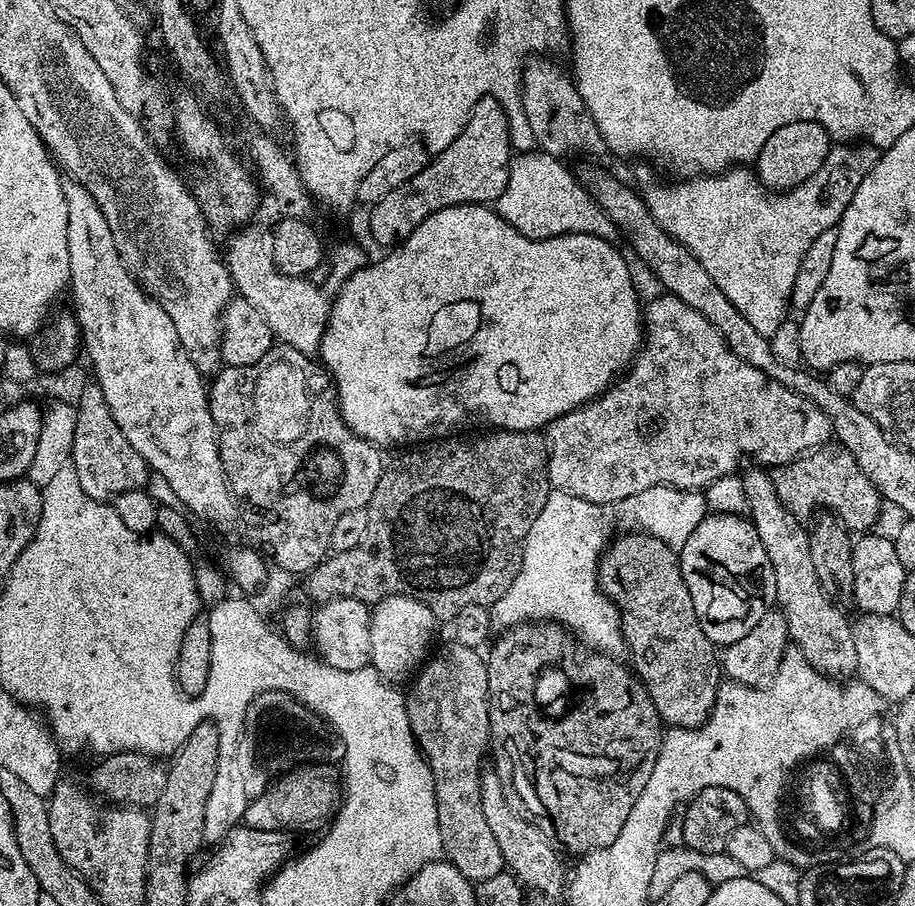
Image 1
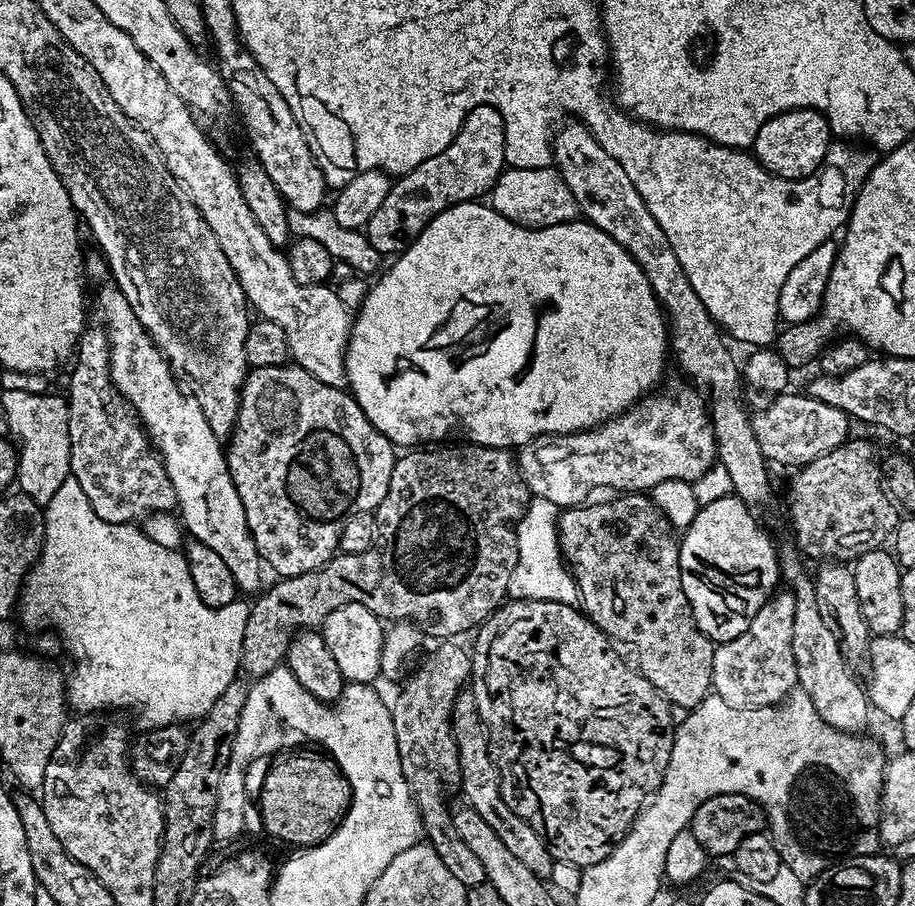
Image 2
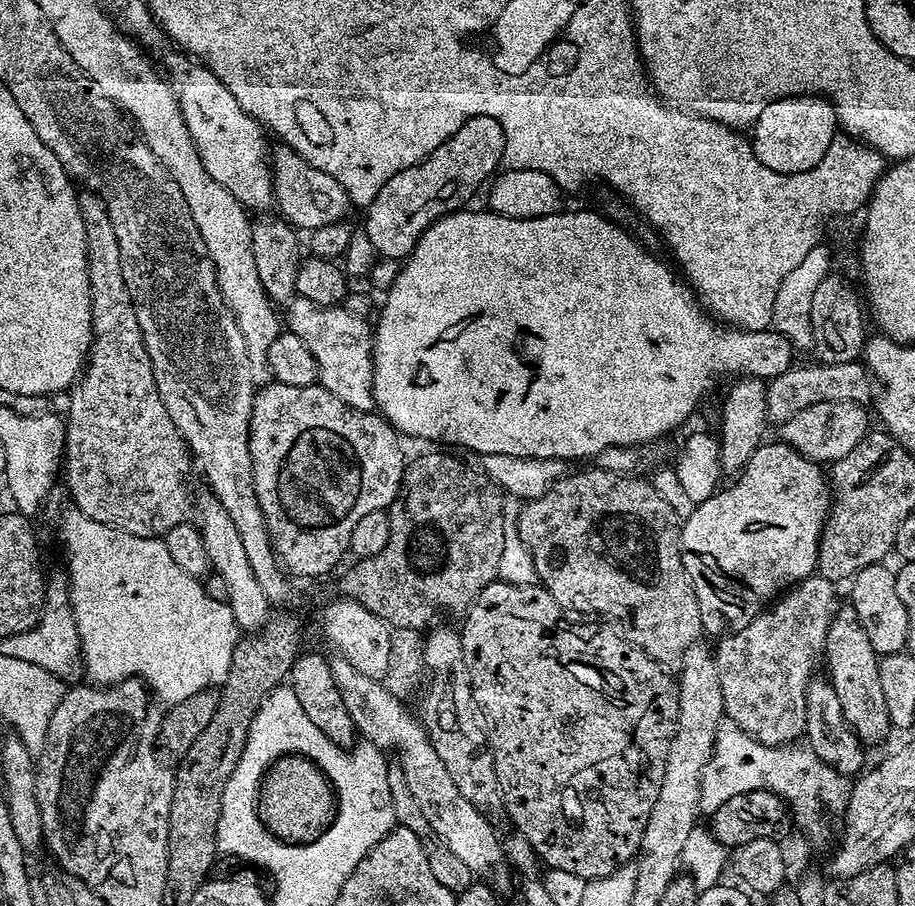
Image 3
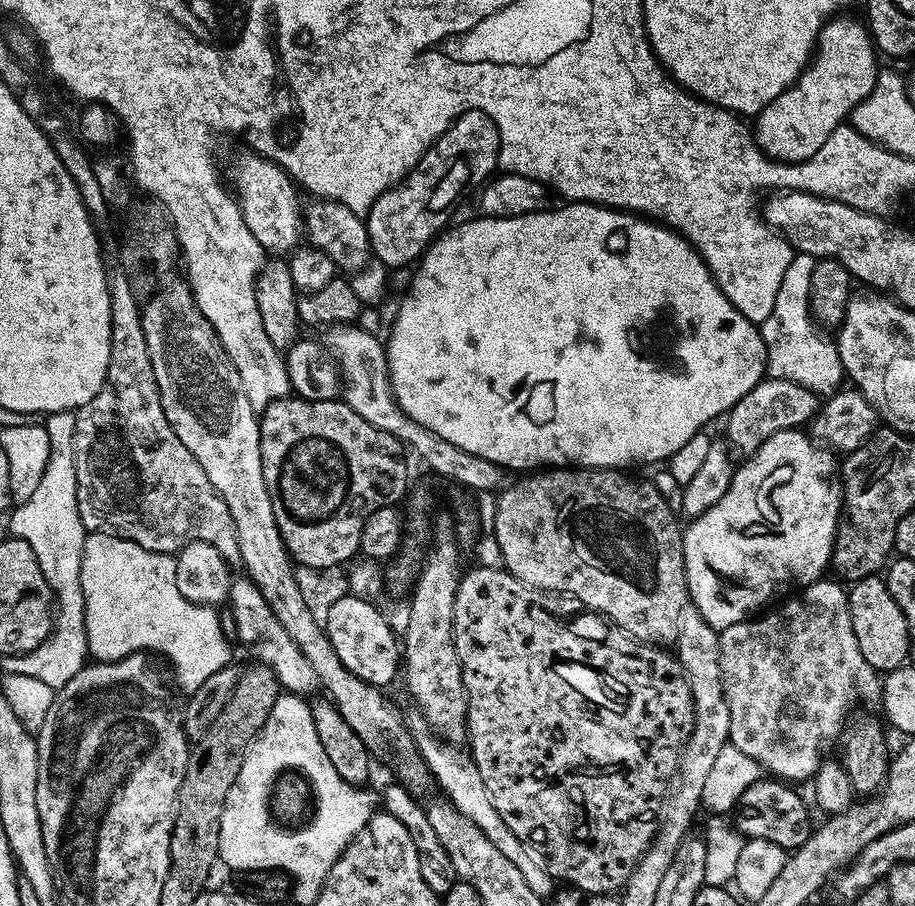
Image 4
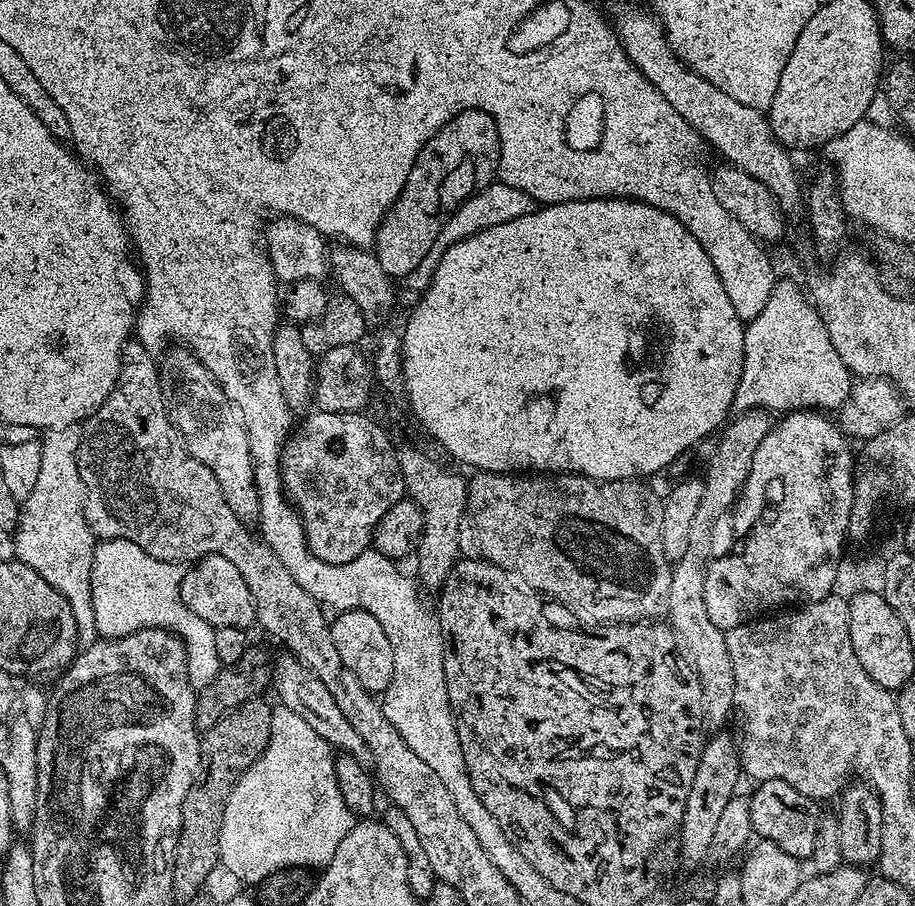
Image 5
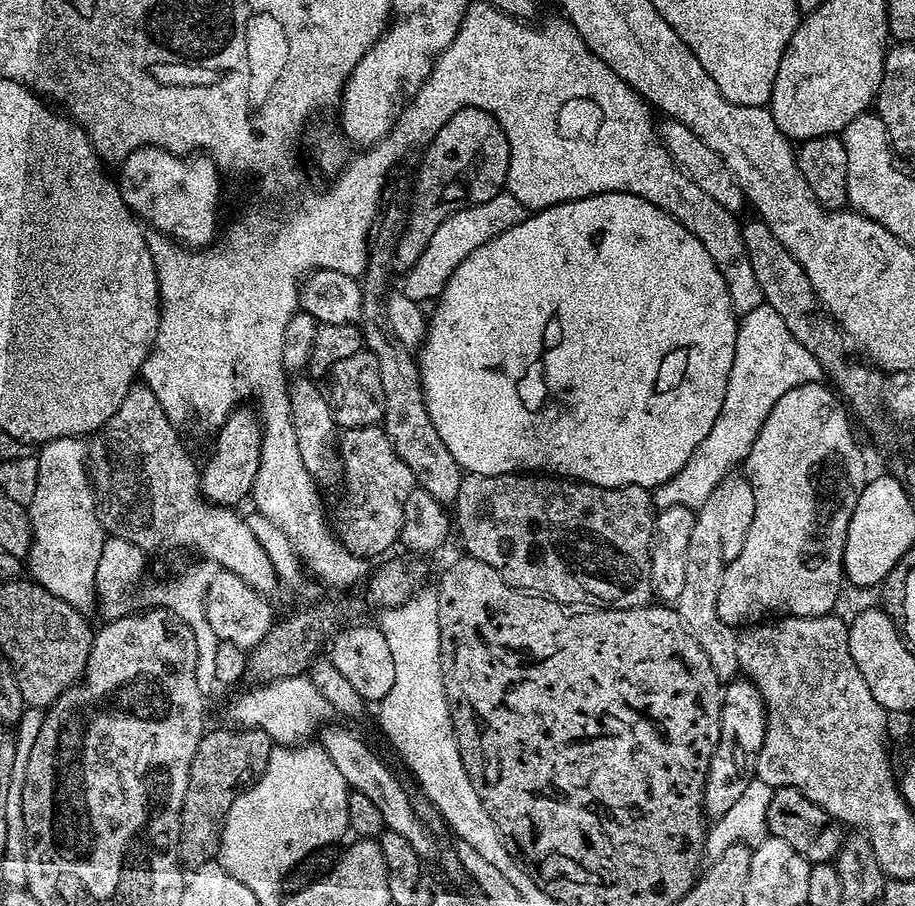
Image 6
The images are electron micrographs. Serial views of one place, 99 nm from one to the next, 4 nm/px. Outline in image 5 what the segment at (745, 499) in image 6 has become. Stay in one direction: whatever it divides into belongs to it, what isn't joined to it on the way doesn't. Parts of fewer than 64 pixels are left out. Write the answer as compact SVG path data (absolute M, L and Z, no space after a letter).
M753 410L737 415L737 420L733 419L719 433L720 441L717 442L716 449L708 460L708 469L702 473L702 503L694 514L693 525L690 526L690 542L686 546L686 554L682 554L682 558L675 561L672 570L666 620L672 625L681 649L698 674L698 682L702 686L704 718L707 727L712 730L720 730L727 725L724 723L727 722L728 715L733 715L736 703L734 666L730 663L730 650L726 650L725 629L714 626L710 614L706 614L704 571L712 561L733 551L737 543L738 533L734 515L736 501L740 499L740 491L744 489L744 483L750 474L754 450L762 446L762 438L766 438L766 434L770 434L772 429L774 420L772 416L768 416L771 415L764 410Z

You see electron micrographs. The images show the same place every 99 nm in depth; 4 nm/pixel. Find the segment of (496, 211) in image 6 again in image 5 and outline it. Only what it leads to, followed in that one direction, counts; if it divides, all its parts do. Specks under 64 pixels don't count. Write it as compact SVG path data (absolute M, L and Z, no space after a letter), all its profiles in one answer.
M493 182L485 188L475 192L468 200L464 200L459 206L450 213L447 222L442 226L438 238L434 242L432 249L428 251L428 256L410 270L406 277L406 284L415 294L422 294L430 286L434 278L434 270L440 261L440 255L446 251L449 246L456 244L459 240L465 240L468 236L478 234L490 226L502 226L502 222L514 222L514 218L522 218L534 210L534 201L530 198L528 192L514 190L514 186L503 182Z

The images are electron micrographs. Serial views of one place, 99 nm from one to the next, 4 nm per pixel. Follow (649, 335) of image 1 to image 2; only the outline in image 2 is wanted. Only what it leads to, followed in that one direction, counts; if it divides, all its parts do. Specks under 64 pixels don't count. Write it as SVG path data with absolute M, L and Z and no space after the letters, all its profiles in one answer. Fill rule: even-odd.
M695 387L680 388L677 392L653 391L651 394L642 397L637 404L632 404L622 414L610 418L604 424L599 424L597 428L587 428L585 432L571 432L561 436L539 436L534 438L529 444L521 444L518 449L518 463L520 466L520 477L526 482L529 493L535 498L546 498L556 504L557 509L574 508L578 504L583 504L589 499L591 492L596 492L599 488L613 488L611 491L616 494L625 492L647 493L658 482L670 482L671 480L687 480L689 482L697 480L702 474L706 474L709 466L717 463L716 459L716 439L712 433L712 421L708 418L706 401ZM807 394L788 395L776 396L767 407L761 407L756 412L757 416L755 413L751 417L752 429L758 438L758 446L762 446L765 460L773 465L803 466L846 443L850 436L850 417L845 412L834 406L826 406L826 402L818 402Z

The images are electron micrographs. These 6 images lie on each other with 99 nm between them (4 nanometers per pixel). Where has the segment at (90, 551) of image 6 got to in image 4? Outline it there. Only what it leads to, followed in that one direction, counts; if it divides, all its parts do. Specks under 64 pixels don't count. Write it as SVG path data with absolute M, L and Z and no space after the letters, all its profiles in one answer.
M53 412L43 421L43 425L50 438L50 458L46 462L46 470L42 474L42 479L38 481L34 494L30 494L30 498L19 501L11 509L13 512L12 520L10 519L10 532L15 539L26 542L26 546L34 550L34 558L38 558L38 566L54 597L54 627L48 639L42 642L42 646L25 652L22 656L3 657L2 664L4 664L5 673L17 672L30 674L30 678L42 678L46 686L55 690L66 686L66 682L70 682L70 678L74 678L74 674L78 674L78 670L82 670L90 660L86 634L86 602L82 594L82 554L86 529L80 521L76 497L76 459L74 458L76 414L75 412Z

